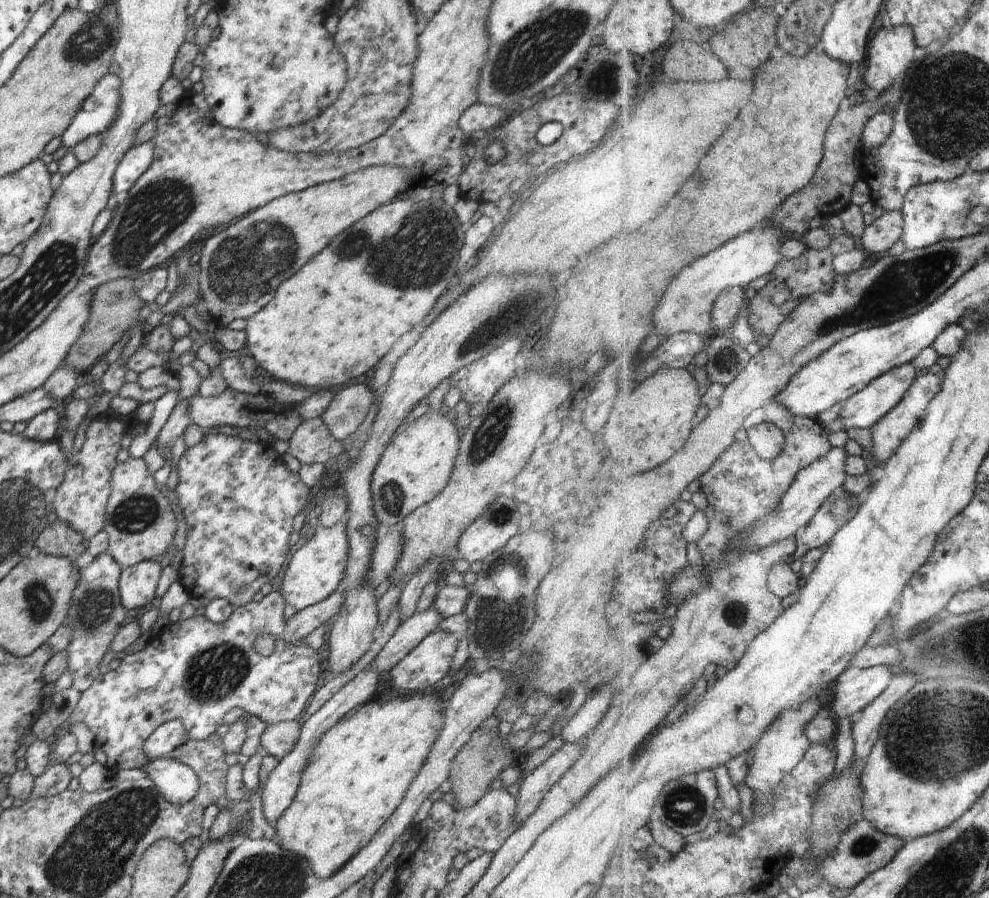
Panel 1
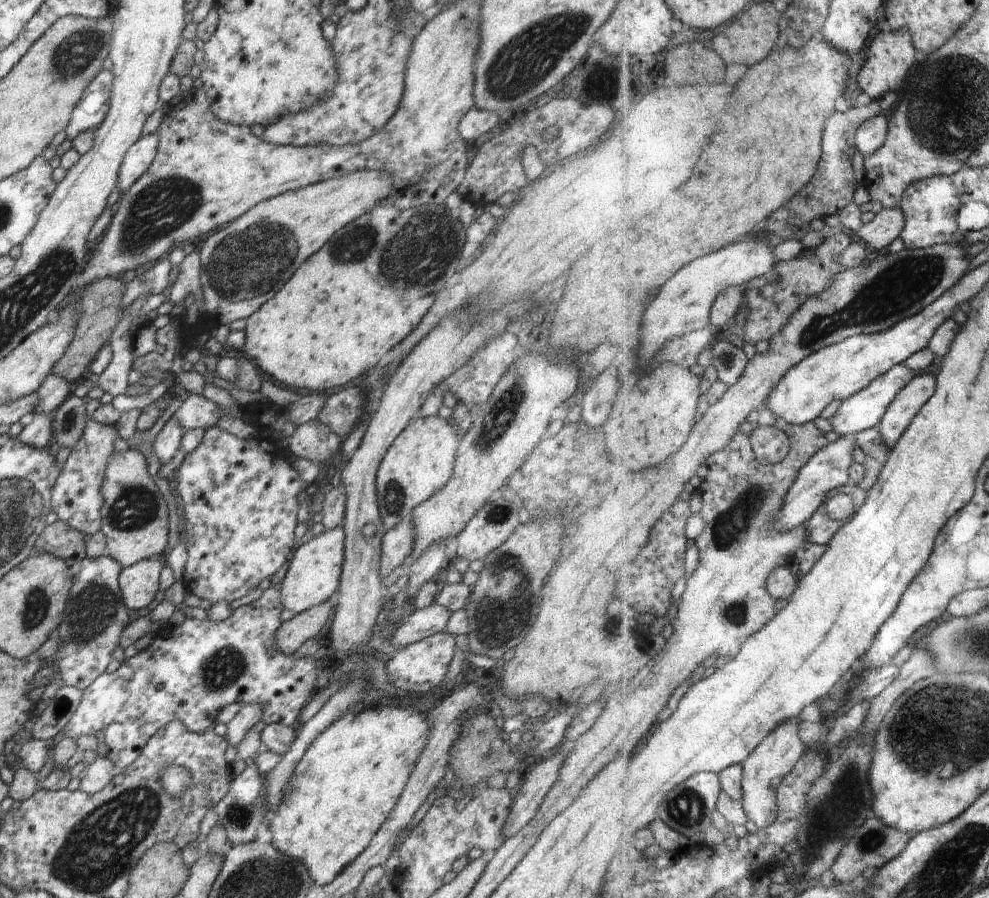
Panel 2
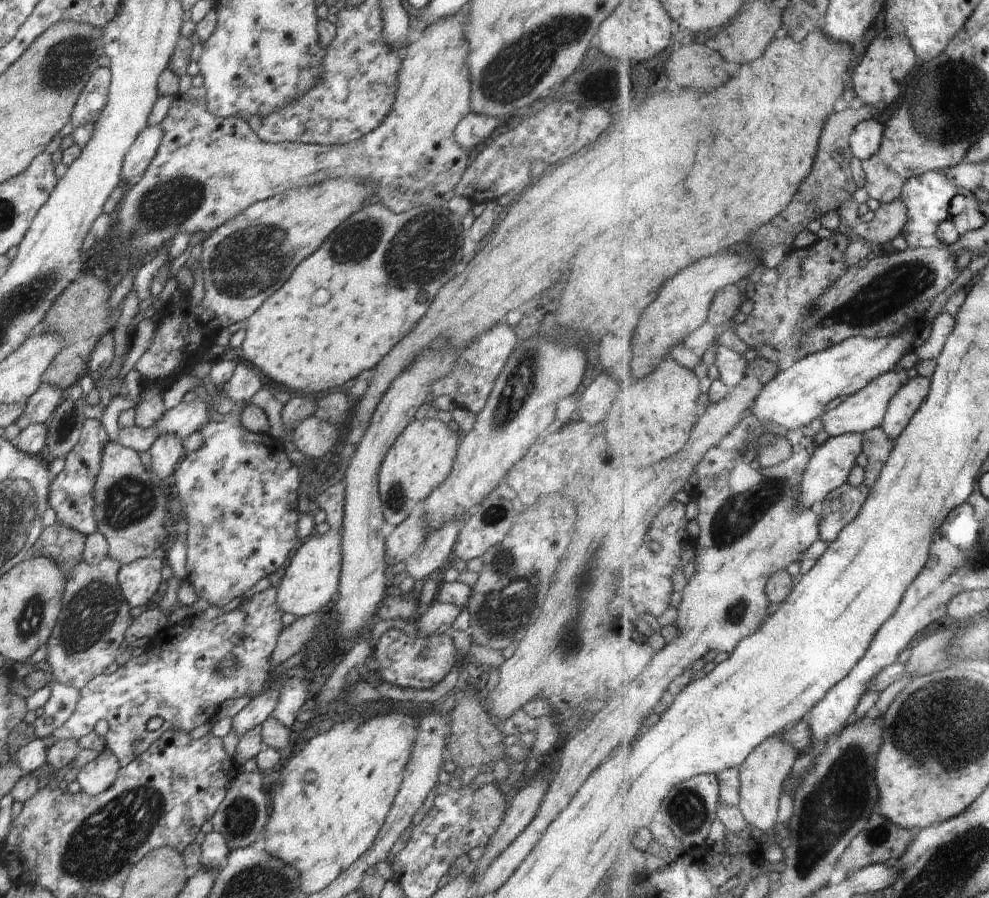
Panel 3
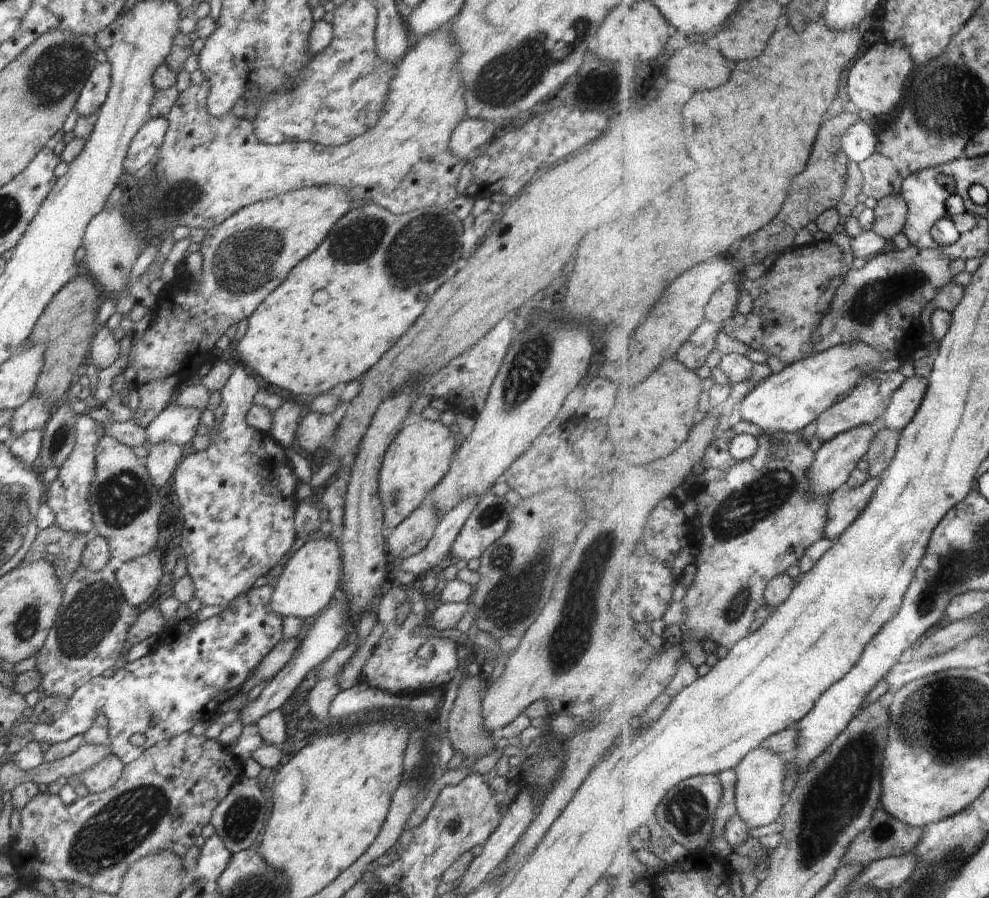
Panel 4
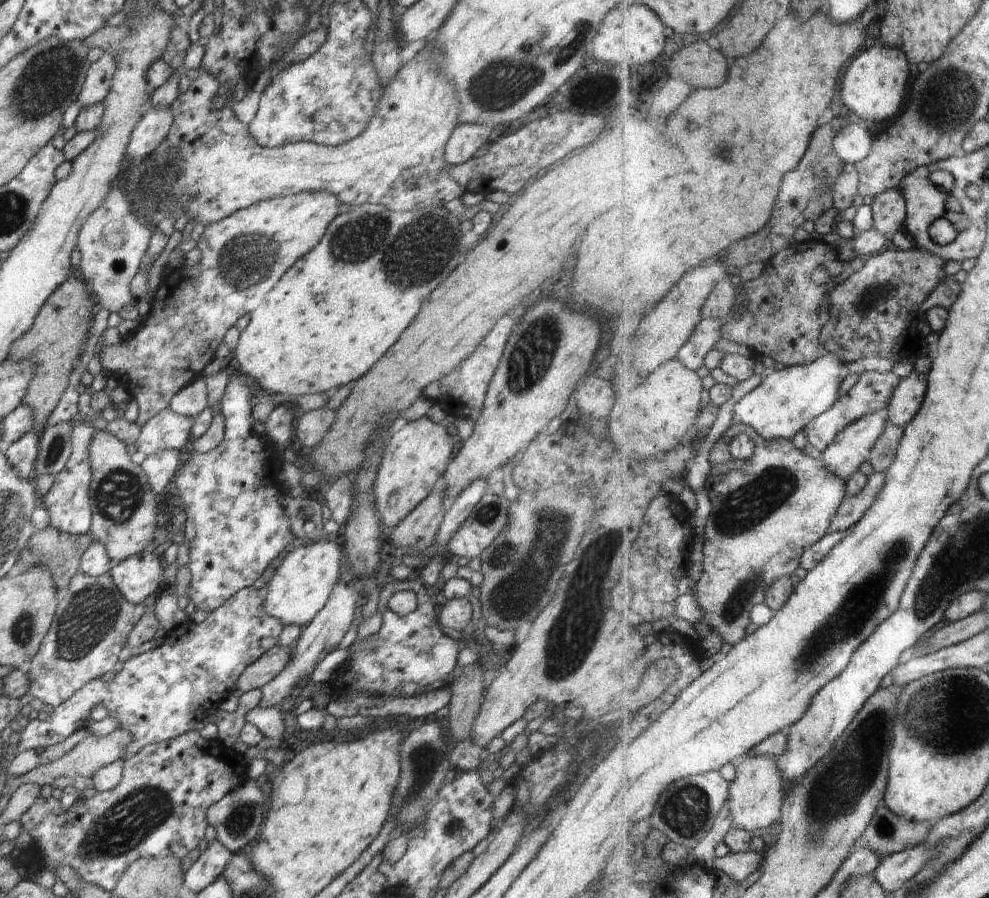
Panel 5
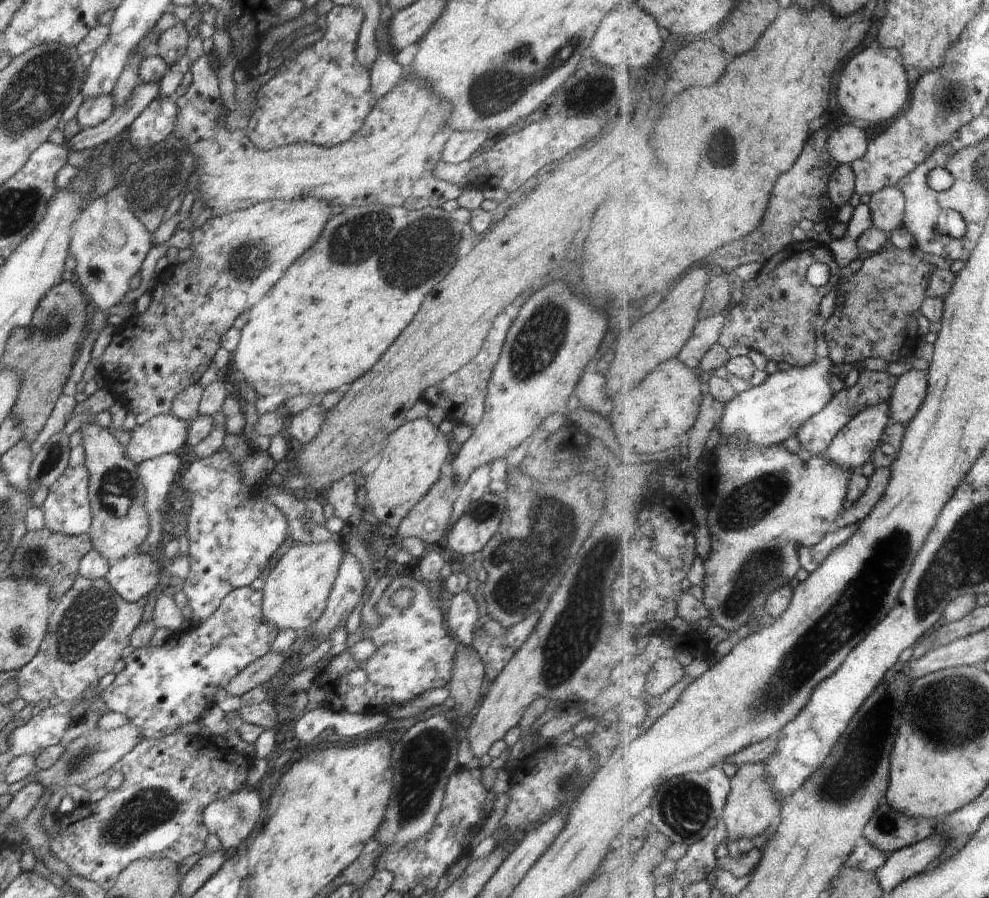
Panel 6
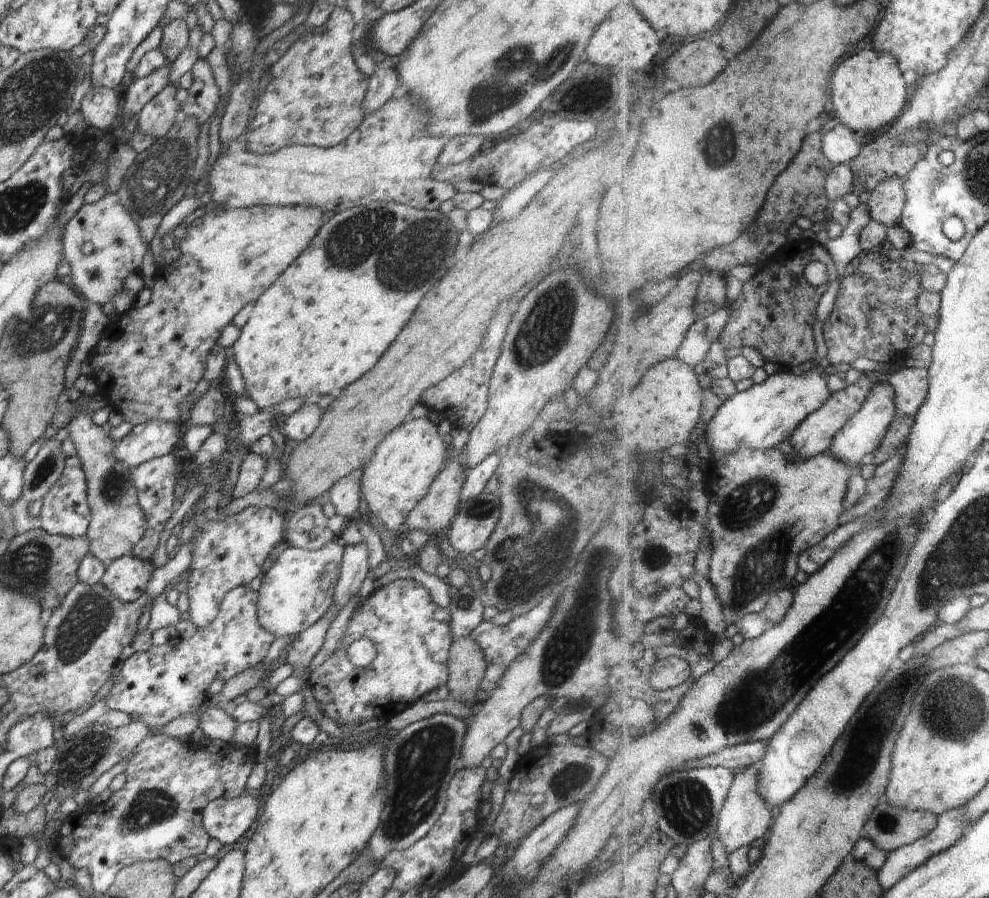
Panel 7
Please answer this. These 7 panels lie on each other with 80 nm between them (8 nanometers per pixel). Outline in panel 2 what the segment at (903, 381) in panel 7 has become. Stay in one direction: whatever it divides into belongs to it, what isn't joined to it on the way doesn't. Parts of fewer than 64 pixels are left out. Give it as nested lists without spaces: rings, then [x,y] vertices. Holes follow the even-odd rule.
[[[924,372],[898,393],[897,400],[890,406],[881,424],[878,426],[890,450],[896,448],[905,432],[913,424],[918,412],[924,409],[937,393],[939,382],[937,376]]]

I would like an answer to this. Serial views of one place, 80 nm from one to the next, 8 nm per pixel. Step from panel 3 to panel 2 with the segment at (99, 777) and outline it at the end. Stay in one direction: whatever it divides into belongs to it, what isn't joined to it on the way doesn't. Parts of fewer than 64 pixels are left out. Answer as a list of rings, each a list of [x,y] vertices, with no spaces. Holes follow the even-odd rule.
[[[108,756],[105,758],[95,757],[89,765],[85,765],[77,778],[81,782],[81,789],[84,792],[94,794],[100,792],[102,788],[106,788],[112,778],[122,772],[122,769],[113,765]]]

